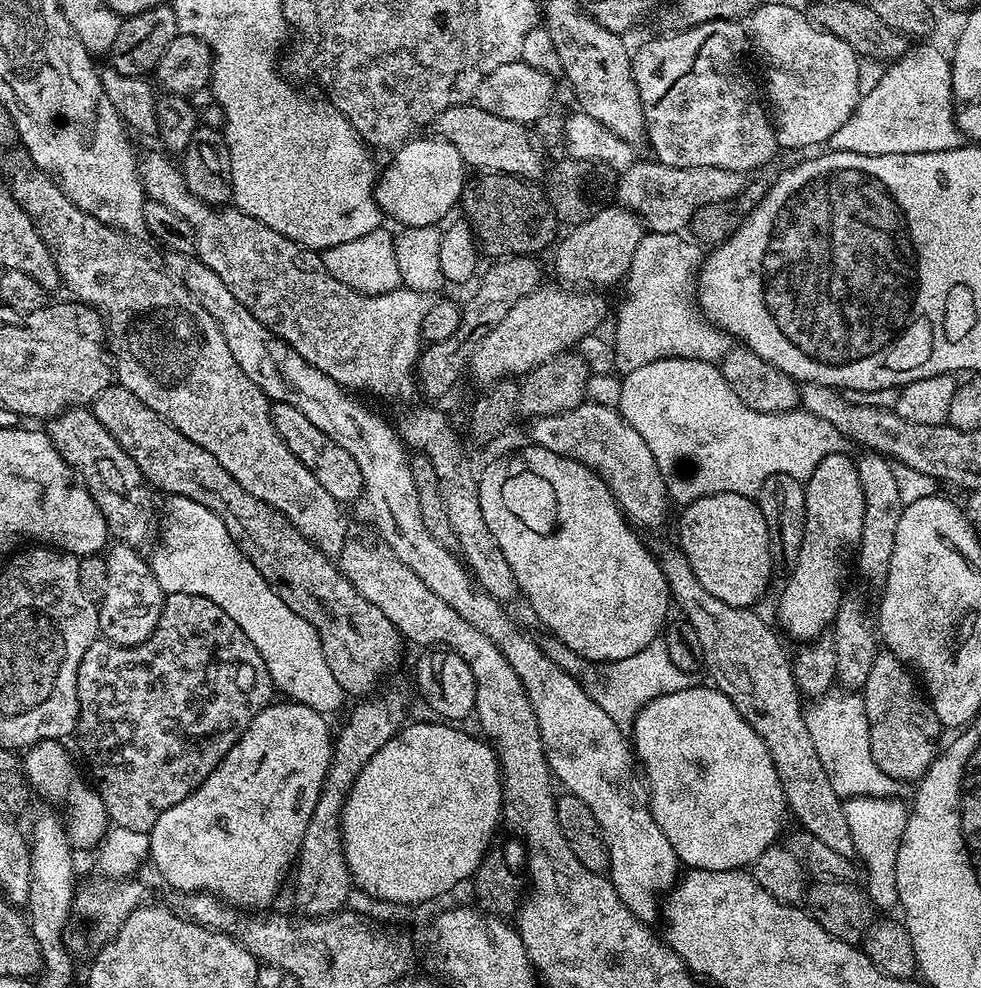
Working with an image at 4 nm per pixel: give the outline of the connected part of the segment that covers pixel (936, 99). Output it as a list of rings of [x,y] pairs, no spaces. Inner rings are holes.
[[[915,48],[881,71],[878,86],[863,93],[850,118],[830,134],[827,151],[877,156],[926,154],[961,147],[962,133],[954,115],[949,57],[944,57],[936,48]]]

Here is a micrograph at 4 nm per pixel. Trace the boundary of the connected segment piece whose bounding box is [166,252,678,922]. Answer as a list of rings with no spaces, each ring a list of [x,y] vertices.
[[[168,252],[166,258],[168,258],[167,271],[181,284],[184,284],[186,290],[190,290],[190,294],[198,302],[198,306],[202,306],[202,310],[206,310],[206,314],[210,314],[210,318],[218,322],[218,330],[222,330],[222,338],[226,338],[226,346],[230,346],[230,354],[234,354],[234,362],[238,362],[242,374],[246,374],[246,378],[250,378],[250,382],[254,382],[254,386],[258,386],[258,390],[262,390],[269,401],[289,404],[302,414],[306,414],[306,418],[310,418],[310,422],[314,422],[314,426],[318,426],[322,434],[326,434],[334,443],[342,446],[342,450],[346,450],[350,458],[358,462],[358,470],[362,470],[362,482],[364,483],[362,496],[365,501],[368,499],[368,508],[372,511],[372,520],[376,523],[377,530],[380,531],[379,539],[384,547],[392,555],[398,557],[403,564],[410,566],[410,570],[414,570],[414,574],[418,574],[418,578],[422,578],[427,588],[434,594],[438,594],[438,598],[442,598],[446,606],[452,606],[454,610],[458,610],[458,614],[462,614],[462,618],[466,618],[470,626],[482,630],[482,634],[486,634],[486,638],[490,638],[490,642],[498,646],[498,650],[502,652],[502,658],[506,658],[506,662],[510,664],[528,695],[530,706],[534,710],[534,718],[538,722],[538,734],[542,738],[544,757],[548,767],[552,770],[553,777],[558,784],[560,780],[561,786],[564,787],[561,789],[567,795],[582,798],[582,802],[590,806],[590,814],[594,814],[598,822],[600,832],[608,847],[608,872],[618,898],[622,898],[624,905],[631,910],[637,920],[649,922],[648,920],[654,919],[655,916],[657,919],[658,900],[656,904],[656,896],[663,897],[672,891],[678,880],[678,872],[676,876],[678,861],[674,846],[670,846],[666,834],[662,834],[651,811],[647,807],[639,808],[638,805],[632,804],[631,798],[620,789],[620,779],[623,778],[628,763],[631,760],[633,763],[634,760],[629,741],[626,739],[625,729],[616,724],[614,718],[610,718],[610,714],[606,714],[606,710],[598,706],[598,702],[588,697],[586,690],[575,676],[558,667],[553,660],[549,659],[541,645],[539,648],[508,617],[508,612],[504,609],[507,607],[501,601],[495,600],[490,594],[480,589],[480,585],[472,579],[467,567],[451,547],[439,544],[434,538],[430,538],[430,530],[426,530],[426,525],[422,523],[422,510],[418,510],[418,486],[414,486],[412,462],[397,429],[393,425],[391,428],[380,417],[351,400],[354,398],[339,384],[336,384],[334,378],[322,374],[320,370],[307,364],[284,340],[280,340],[269,328],[262,326],[262,322],[258,322],[258,318],[254,318],[254,314],[246,310],[246,306],[237,302],[234,294],[230,294],[230,288],[226,286],[226,282],[222,282],[222,278],[218,278],[218,274],[210,270],[210,266],[206,266],[195,255],[182,252]]]

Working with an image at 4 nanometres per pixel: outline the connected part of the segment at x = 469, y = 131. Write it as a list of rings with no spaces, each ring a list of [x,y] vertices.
[[[474,102],[452,106],[450,110],[438,114],[434,121],[435,128],[435,135],[450,142],[450,146],[458,150],[464,165],[469,169],[476,168],[472,170],[477,173],[503,172],[529,182],[539,181],[545,175],[545,157],[537,148],[529,129],[518,122],[498,118],[498,114],[489,114]]]

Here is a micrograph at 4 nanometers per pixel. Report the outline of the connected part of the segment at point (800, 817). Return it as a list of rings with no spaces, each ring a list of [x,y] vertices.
[[[679,547],[664,548],[658,552],[660,569],[668,583],[668,594],[673,605],[680,607],[679,615],[687,620],[690,626],[694,626],[694,631],[698,633],[698,639],[702,642],[702,654],[704,655],[704,668],[711,683],[746,718],[746,722],[766,742],[766,750],[770,750],[770,758],[774,762],[774,770],[778,770],[778,782],[784,791],[784,802],[789,813],[796,815],[796,820],[809,833],[811,839],[817,840],[823,846],[828,846],[834,850],[835,854],[856,856],[854,838],[850,838],[850,826],[846,823],[844,813],[844,800],[834,792],[826,772],[822,768],[818,753],[814,750],[814,743],[807,730],[804,721],[805,711],[800,706],[802,693],[795,684],[794,674],[792,673],[792,663],[790,654],[780,645],[778,637],[772,633],[772,628],[756,613],[752,608],[735,608],[726,606],[726,602],[718,602],[702,582],[694,574],[690,562],[685,558],[684,553]]]

